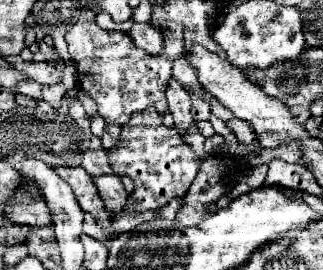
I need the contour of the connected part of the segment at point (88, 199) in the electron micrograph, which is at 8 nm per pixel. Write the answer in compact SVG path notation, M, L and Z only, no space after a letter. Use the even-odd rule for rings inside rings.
M61 166L61 168L55 168L55 172L59 172L59 176L63 176L63 180L67 180L67 184L73 188L83 212L89 212L97 220L105 220L105 222L113 218L111 212L107 214L103 206L103 198L99 196L91 176L83 168L63 168Z

